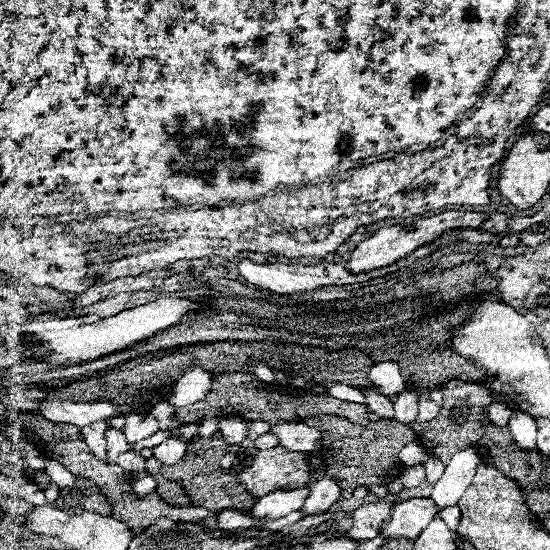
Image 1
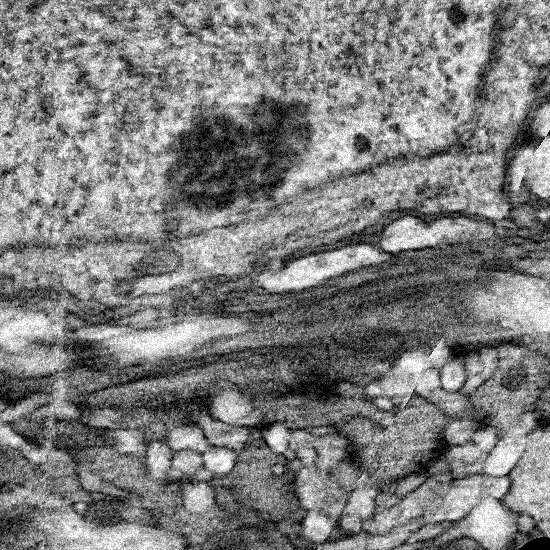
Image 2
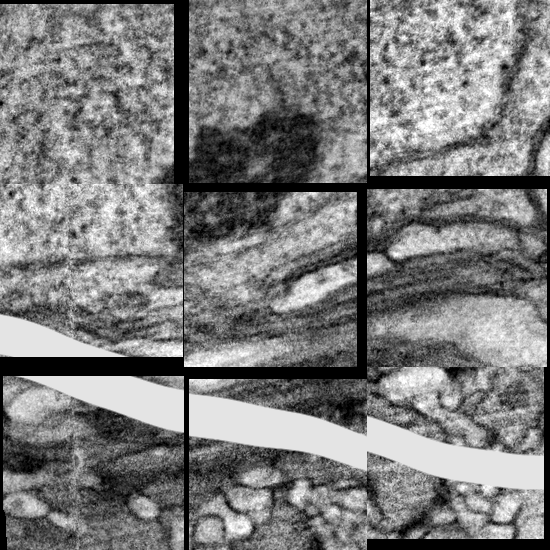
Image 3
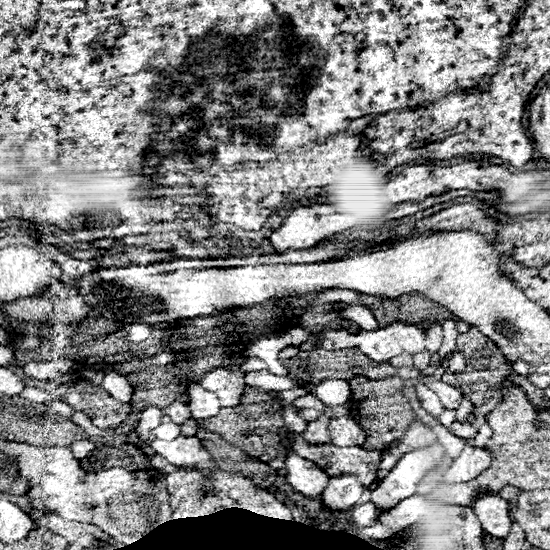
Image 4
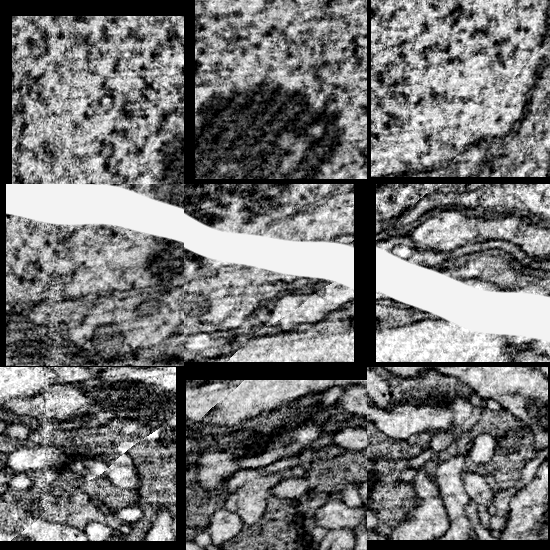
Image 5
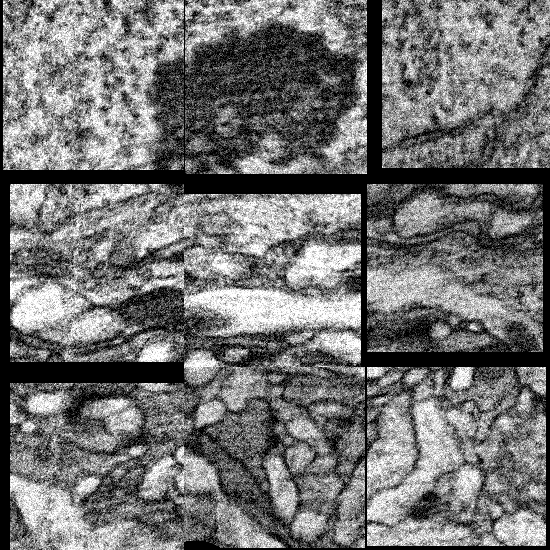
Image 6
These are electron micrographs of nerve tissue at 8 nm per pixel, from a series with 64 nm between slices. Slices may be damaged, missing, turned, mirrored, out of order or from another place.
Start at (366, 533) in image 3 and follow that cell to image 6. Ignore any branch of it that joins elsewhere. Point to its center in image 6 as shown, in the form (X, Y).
(325, 464)

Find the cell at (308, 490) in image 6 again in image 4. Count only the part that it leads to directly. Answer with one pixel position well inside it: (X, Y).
(334, 460)

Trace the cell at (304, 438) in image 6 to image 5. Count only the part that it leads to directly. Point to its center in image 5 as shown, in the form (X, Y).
(335, 514)

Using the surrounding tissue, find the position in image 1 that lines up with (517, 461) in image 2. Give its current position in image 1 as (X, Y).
(464, 493)

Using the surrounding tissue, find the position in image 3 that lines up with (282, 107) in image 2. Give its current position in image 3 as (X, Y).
(284, 123)

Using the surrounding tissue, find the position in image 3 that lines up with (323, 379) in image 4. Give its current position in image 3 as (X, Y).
(348, 487)

